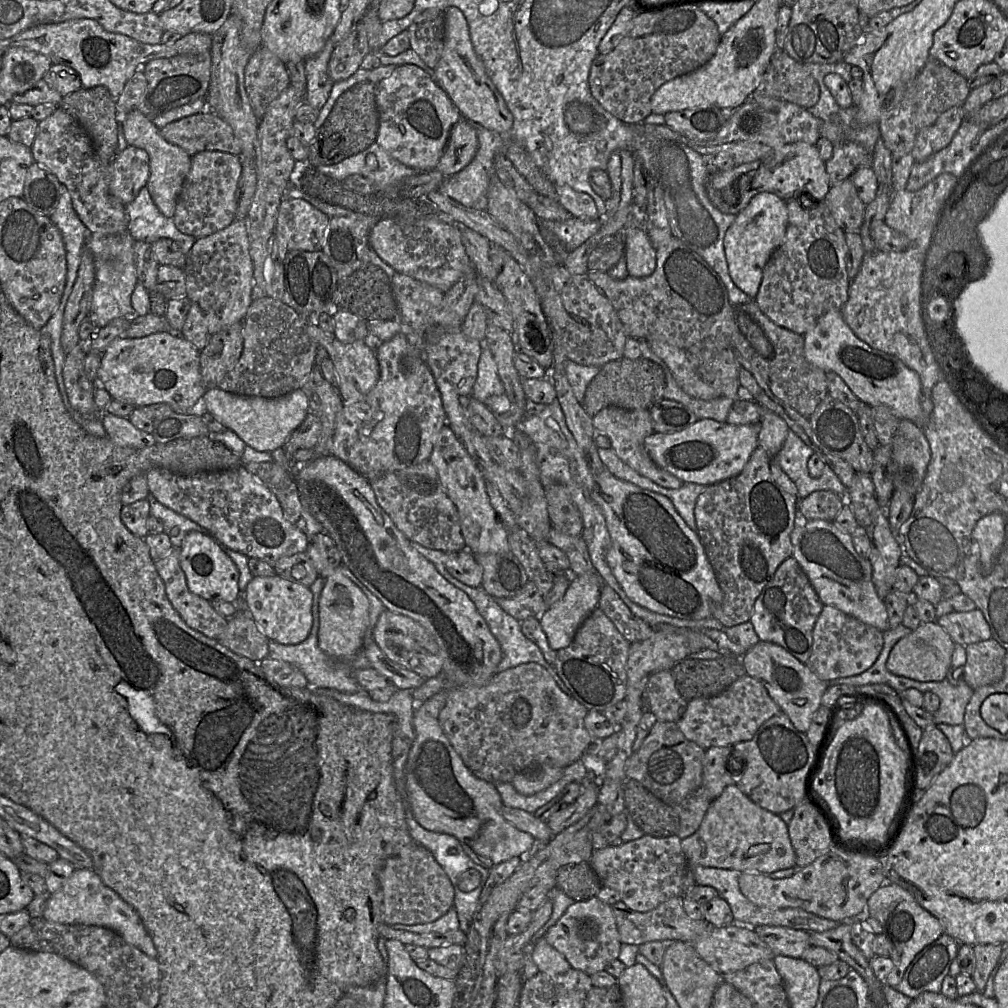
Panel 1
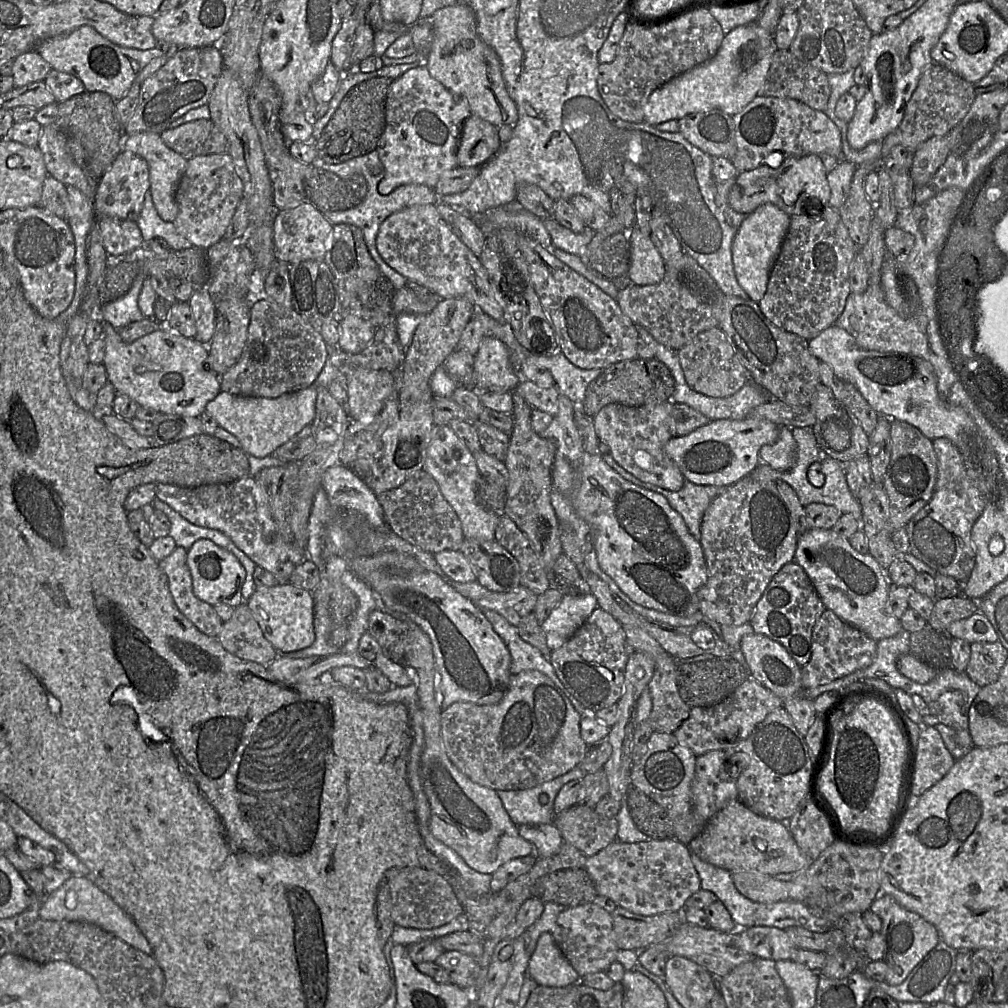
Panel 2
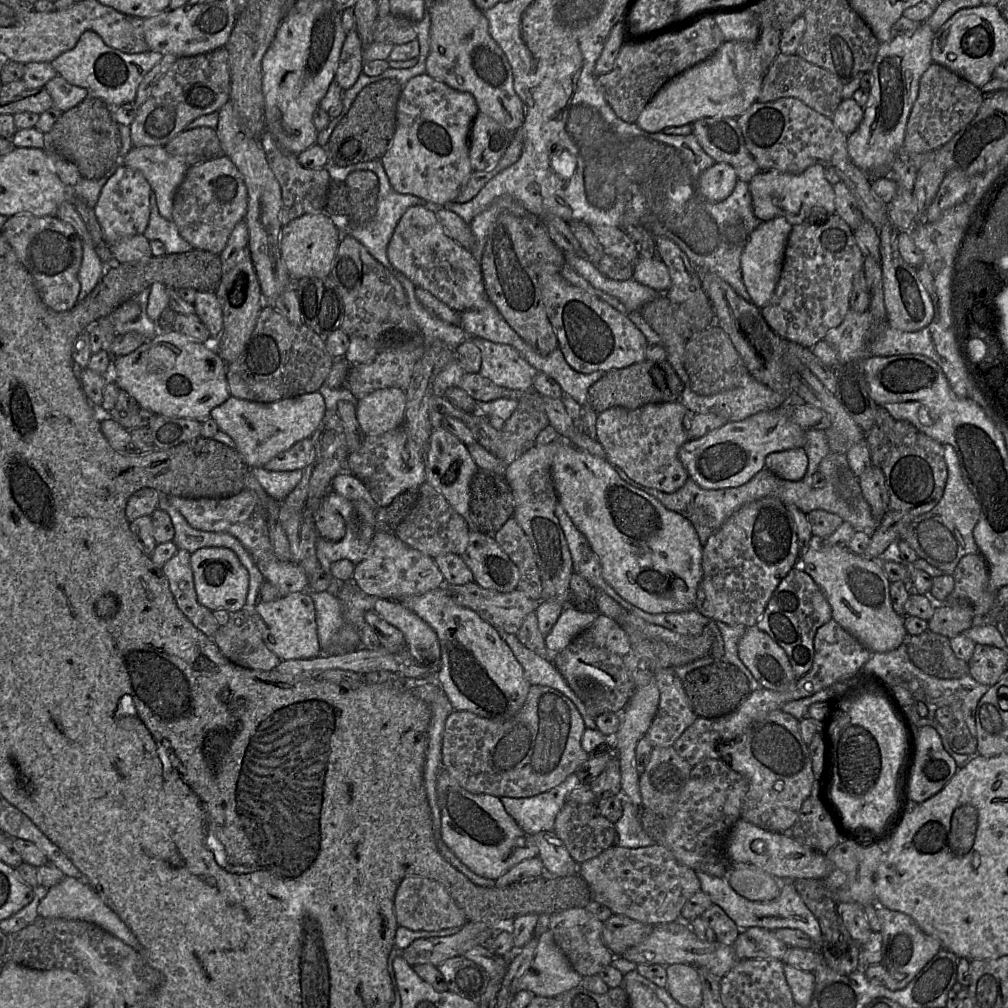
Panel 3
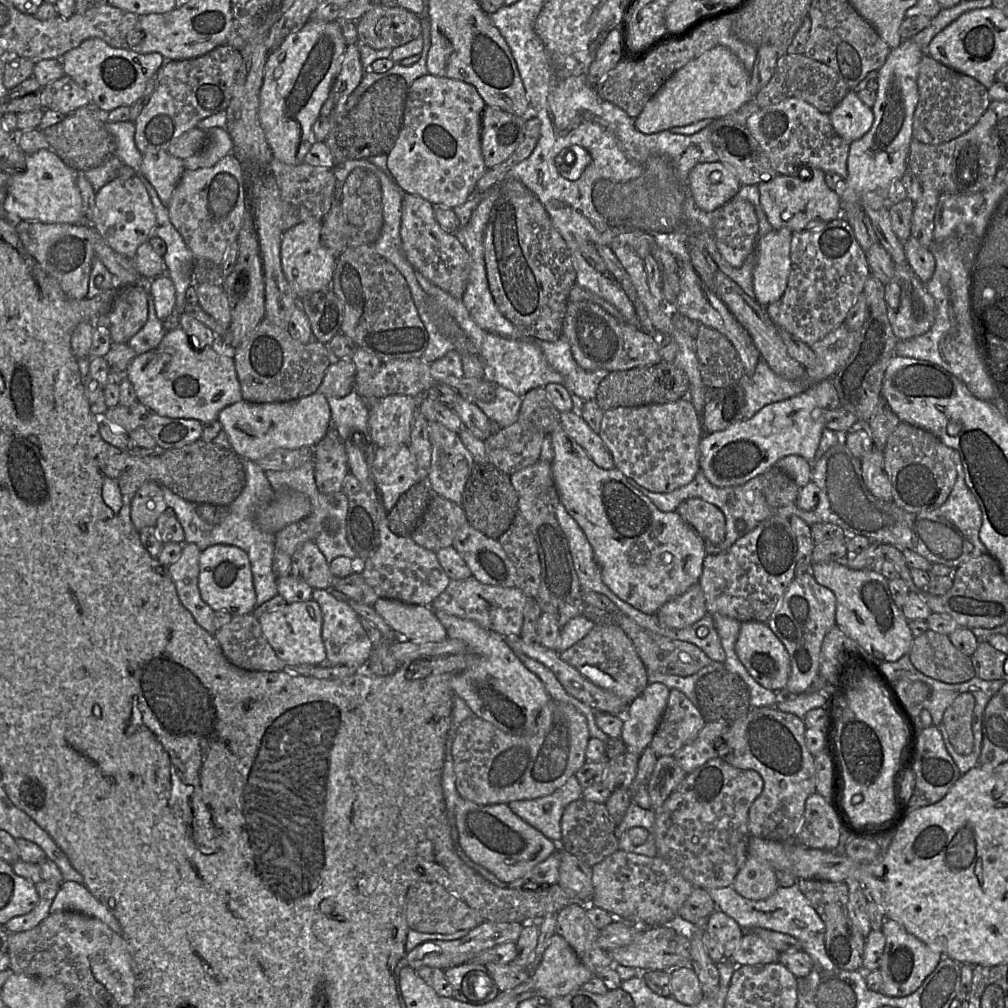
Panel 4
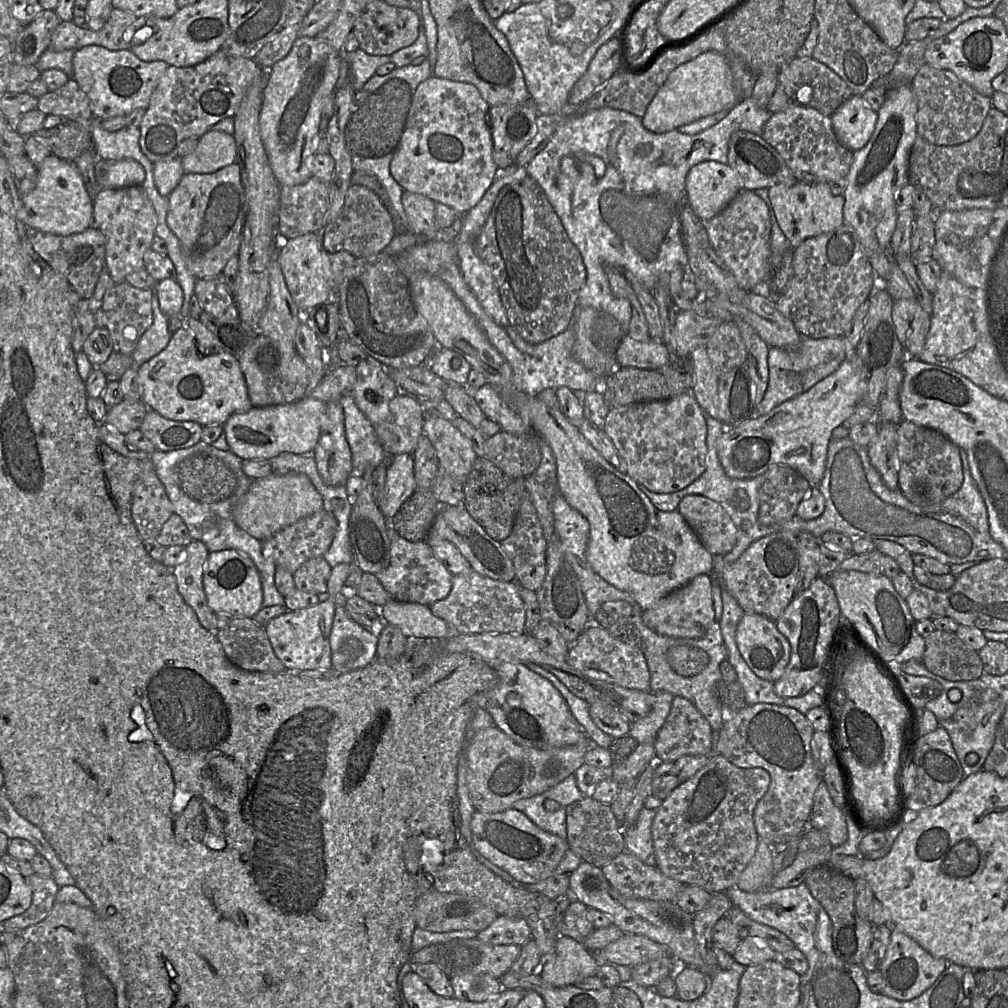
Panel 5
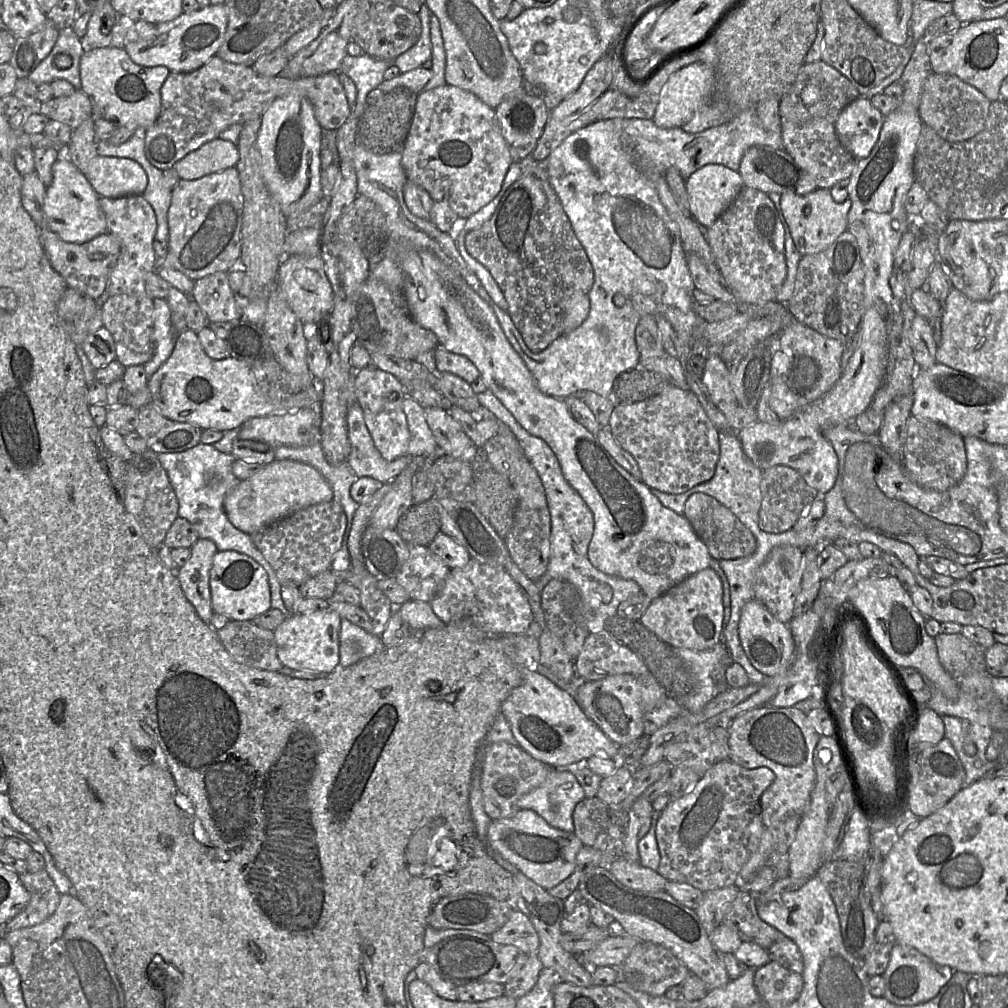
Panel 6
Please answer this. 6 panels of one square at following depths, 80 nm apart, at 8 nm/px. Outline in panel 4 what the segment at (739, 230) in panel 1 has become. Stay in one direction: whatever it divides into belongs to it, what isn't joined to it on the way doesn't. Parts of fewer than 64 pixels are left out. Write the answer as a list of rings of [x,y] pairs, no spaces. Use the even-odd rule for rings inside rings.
[[[786,228],[773,229],[759,236],[753,268],[754,299],[767,306],[781,298],[791,272],[792,232]]]

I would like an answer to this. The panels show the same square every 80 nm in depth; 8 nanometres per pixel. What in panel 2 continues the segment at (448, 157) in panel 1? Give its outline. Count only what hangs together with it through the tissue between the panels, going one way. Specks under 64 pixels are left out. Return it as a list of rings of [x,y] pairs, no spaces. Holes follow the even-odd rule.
[[[470,116],[462,126],[457,150],[457,167],[481,167],[499,150],[498,127],[478,117]]]

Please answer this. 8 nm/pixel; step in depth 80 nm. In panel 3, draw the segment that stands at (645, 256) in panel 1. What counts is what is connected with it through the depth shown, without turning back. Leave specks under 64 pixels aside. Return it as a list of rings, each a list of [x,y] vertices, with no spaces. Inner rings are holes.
[[[639,254],[632,279],[638,283],[666,293],[671,286],[671,277],[665,263],[657,257],[644,257]]]

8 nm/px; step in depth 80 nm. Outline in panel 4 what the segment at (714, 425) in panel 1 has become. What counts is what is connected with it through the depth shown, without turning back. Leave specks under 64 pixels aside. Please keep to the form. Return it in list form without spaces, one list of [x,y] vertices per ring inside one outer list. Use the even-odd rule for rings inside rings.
[[[824,379],[801,394],[764,407],[754,417],[737,422],[722,431],[703,435],[700,444],[700,471],[718,487],[739,486],[773,468],[776,462],[790,455],[798,455],[810,462],[816,454],[825,429],[823,413],[828,408],[840,407],[832,379]]]

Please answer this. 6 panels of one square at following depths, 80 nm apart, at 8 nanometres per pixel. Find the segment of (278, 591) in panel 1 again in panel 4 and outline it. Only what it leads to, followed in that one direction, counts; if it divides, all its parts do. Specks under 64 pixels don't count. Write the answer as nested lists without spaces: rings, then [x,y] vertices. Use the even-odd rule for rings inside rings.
[[[317,602],[287,604],[282,609],[263,614],[258,618],[263,635],[276,656],[287,667],[299,665],[326,666],[326,651],[322,641],[323,617]]]

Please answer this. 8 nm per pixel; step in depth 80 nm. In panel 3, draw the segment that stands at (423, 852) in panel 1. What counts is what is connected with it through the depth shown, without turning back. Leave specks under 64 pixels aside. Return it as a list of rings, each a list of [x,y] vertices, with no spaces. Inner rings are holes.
[[[407,876],[401,881],[394,898],[394,911],[398,926],[411,930],[438,931],[463,926],[468,922],[465,913],[444,885],[422,876]]]

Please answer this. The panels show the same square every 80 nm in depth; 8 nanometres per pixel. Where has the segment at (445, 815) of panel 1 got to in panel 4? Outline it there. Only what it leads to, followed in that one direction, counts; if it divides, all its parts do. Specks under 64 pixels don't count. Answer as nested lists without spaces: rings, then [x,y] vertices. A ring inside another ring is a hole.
[[[379,598],[372,606],[398,638],[414,642],[441,642],[447,637],[444,626],[429,606],[384,598]],[[461,796],[454,810],[456,842],[466,856],[502,882],[523,877],[558,849],[558,843],[514,814],[507,804],[480,805]]]

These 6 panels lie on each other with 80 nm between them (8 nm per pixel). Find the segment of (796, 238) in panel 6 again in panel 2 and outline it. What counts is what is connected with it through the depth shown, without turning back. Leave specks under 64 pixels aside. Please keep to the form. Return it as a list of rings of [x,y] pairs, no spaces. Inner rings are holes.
[[[818,155],[785,157],[777,168],[767,164],[748,171],[738,172],[732,185],[728,203],[736,212],[748,215],[763,204],[773,204],[789,216],[805,214],[810,217],[818,210],[813,205],[827,205],[831,198],[830,186],[824,164]],[[809,201],[808,203],[805,203]]]

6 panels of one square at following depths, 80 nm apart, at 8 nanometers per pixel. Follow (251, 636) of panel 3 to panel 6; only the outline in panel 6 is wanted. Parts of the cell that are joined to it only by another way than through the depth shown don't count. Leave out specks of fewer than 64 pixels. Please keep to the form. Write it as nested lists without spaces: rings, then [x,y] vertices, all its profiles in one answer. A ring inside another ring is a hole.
[[[230,621],[216,632],[236,662],[272,672],[279,672],[283,667],[277,656],[273,631],[261,629],[251,621]]]

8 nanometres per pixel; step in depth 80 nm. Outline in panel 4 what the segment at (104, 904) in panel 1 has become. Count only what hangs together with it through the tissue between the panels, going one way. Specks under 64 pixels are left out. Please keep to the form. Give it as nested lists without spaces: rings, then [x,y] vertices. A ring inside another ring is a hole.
[[[63,881],[53,898],[50,912],[72,910],[97,918],[120,933],[121,926],[114,915],[87,889],[84,883]]]

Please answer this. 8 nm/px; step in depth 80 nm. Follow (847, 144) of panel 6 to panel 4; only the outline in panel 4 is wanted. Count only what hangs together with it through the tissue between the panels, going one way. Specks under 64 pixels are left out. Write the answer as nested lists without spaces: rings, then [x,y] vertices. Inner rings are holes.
[[[851,92],[829,114],[835,132],[848,143],[862,138],[872,127],[874,114],[857,95]]]

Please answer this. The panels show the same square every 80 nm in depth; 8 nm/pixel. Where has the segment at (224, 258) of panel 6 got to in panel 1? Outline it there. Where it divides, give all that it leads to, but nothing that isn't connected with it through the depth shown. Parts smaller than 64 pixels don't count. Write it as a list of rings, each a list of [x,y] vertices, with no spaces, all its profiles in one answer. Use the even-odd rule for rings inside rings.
[[[203,151],[192,156],[191,168],[182,183],[172,218],[177,229],[199,239],[230,225],[236,217],[236,192],[241,173],[241,162],[237,155]]]

